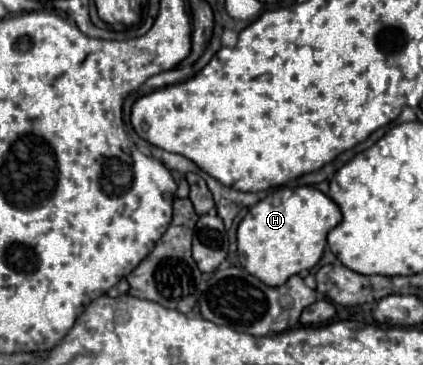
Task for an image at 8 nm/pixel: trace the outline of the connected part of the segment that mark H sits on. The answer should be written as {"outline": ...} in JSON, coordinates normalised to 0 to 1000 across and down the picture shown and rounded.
{"outline":[[[742,512],[657,518],[610,551],[563,616],[563,715],[572,732],[638,786],[676,775],[681,759],[738,737],[771,677],[771,644],[809,605],[799,562]]]}

